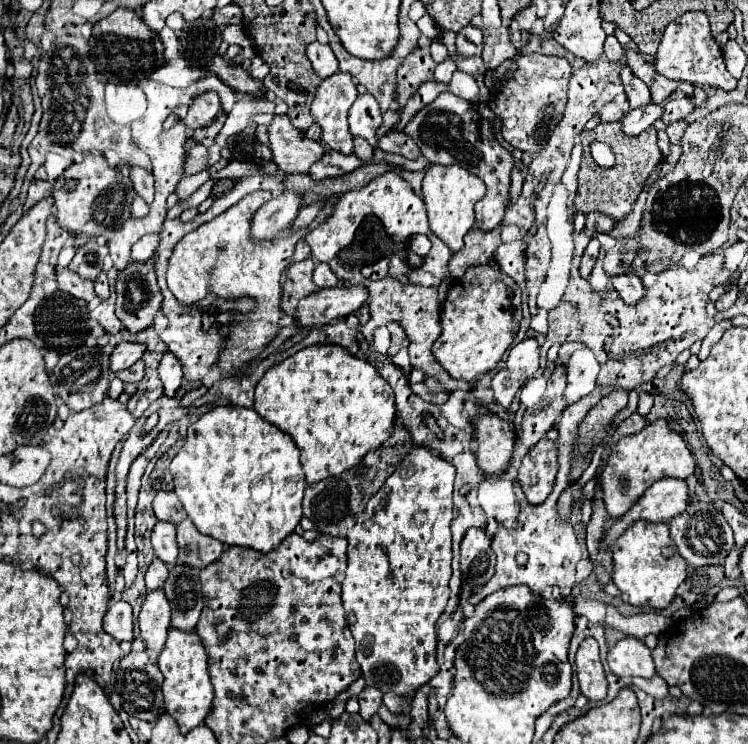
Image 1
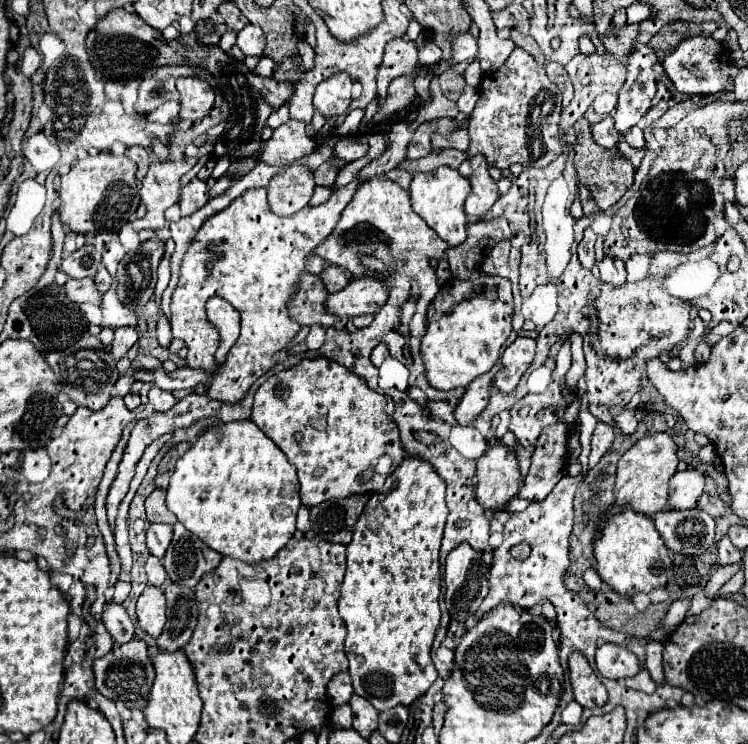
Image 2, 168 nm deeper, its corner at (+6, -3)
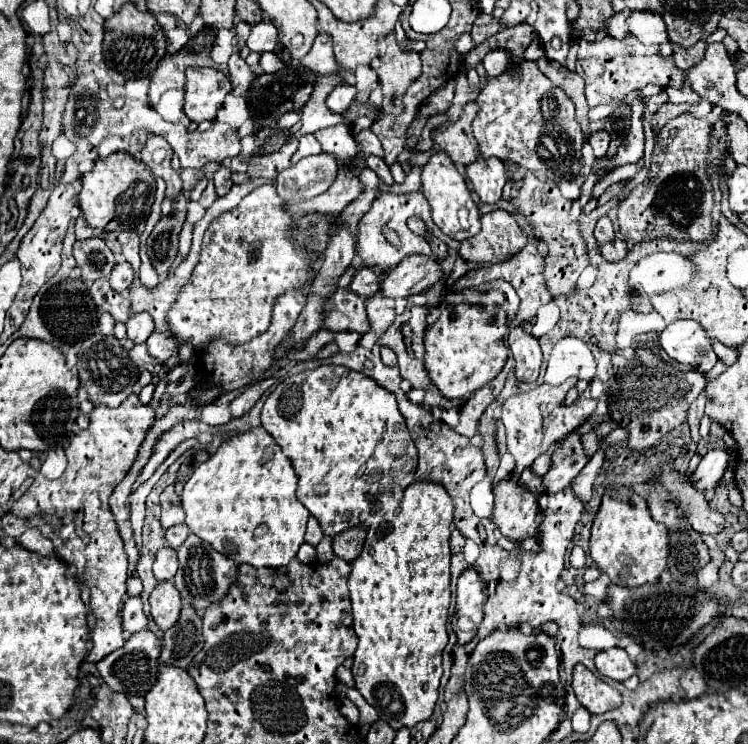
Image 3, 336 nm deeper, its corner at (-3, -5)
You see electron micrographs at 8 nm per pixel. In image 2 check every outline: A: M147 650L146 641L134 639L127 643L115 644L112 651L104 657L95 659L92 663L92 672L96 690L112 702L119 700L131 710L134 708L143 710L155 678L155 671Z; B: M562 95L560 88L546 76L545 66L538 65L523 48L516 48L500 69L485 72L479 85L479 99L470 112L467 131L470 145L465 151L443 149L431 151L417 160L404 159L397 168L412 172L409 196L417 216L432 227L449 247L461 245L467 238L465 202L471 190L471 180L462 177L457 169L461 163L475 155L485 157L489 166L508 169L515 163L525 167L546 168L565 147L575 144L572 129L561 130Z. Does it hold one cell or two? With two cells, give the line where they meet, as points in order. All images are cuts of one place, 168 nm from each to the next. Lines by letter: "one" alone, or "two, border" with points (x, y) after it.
A: one
B: two, border (456, 170), (447, 165), (442, 165), (429, 171), (418, 171), (413, 174)

